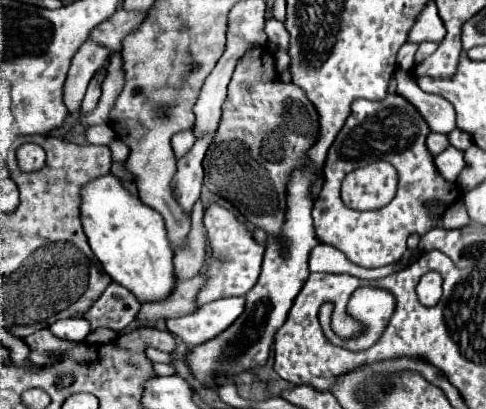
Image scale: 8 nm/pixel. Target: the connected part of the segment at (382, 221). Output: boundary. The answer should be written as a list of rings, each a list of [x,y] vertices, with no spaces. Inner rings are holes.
[[[388,95],[382,101],[368,101],[368,99],[360,99],[354,101],[358,103],[358,109],[352,109],[350,117],[346,119],[344,127],[340,129],[340,133],[336,135],[332,147],[328,149],[328,157],[324,163],[324,183],[322,183],[322,191],[314,203],[314,229],[316,235],[322,243],[326,245],[334,245],[336,249],[340,249],[352,263],[360,265],[360,267],[382,267],[388,263],[396,263],[402,259],[402,255],[406,253],[406,239],[412,233],[426,233],[428,229],[436,227],[434,221],[430,221],[430,215],[426,213],[424,201],[428,201],[430,197],[438,197],[440,201],[446,201],[446,205],[450,205],[456,197],[460,197],[460,189],[454,183],[444,181],[436,169],[434,169],[434,157],[428,153],[426,149],[426,137],[430,133],[426,121],[422,119],[422,115],[400,95]],[[366,157],[382,157],[386,161],[390,161],[392,165],[396,165],[398,175],[400,175],[400,183],[398,183],[398,191],[396,197],[382,209],[376,211],[354,211],[348,209],[342,199],[340,199],[340,183],[342,179],[352,173],[354,169],[360,169],[366,165]]]

